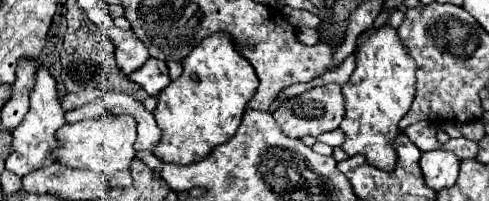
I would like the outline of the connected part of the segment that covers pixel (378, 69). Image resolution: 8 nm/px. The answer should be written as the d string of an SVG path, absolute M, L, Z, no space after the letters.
M384 25L380 29L370 29L360 35L356 45L356 69L350 75L350 81L342 87L346 101L346 115L340 129L346 133L342 149L352 155L364 155L370 165L378 169L390 169L396 163L396 153L392 149L394 137L398 131L398 121L410 109L414 99L416 85L416 63L412 61L408 49L400 45L396 29Z

